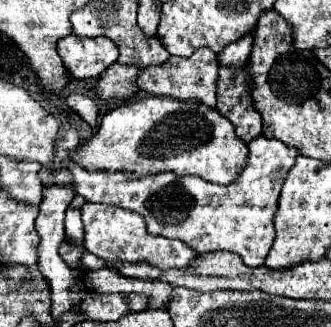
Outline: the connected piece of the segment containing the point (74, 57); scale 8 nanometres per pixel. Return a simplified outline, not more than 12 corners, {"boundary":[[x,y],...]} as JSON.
{"boundary":[[59,39],[57,53],[77,79],[101,75],[119,57],[111,39]]}

